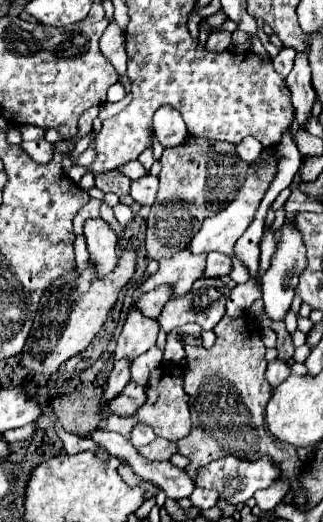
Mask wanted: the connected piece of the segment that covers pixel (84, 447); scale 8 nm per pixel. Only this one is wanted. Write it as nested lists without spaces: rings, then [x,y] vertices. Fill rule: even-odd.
[[[55,421],[55,431],[61,435],[61,441],[65,445],[65,451],[69,455],[75,455],[75,453],[81,453],[81,451],[95,450],[95,443],[91,439],[81,439],[81,437],[75,437],[75,435],[69,435],[61,429],[59,421]]]

